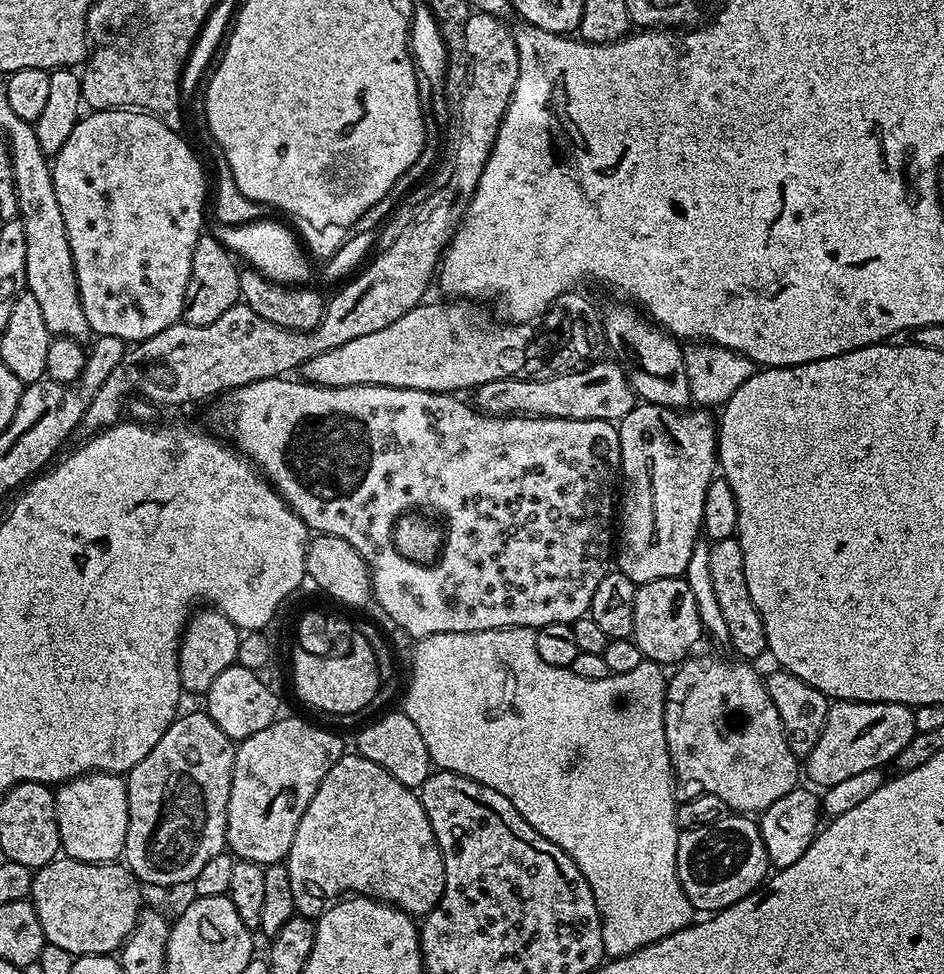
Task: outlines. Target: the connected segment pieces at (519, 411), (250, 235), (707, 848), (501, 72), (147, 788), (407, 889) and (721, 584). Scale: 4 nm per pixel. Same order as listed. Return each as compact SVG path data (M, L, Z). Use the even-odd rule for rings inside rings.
M597 359L579 372L567 372L549 380L495 380L475 389L474 404L485 416L549 416L567 420L610 420L619 422L636 407L638 397L619 363Z
M268 218L242 225L224 225L216 222L211 225L210 235L218 238L218 242L222 242L222 246L226 246L233 256L255 272L261 272L266 279L276 284L307 285L311 281L308 279L312 276L313 261L304 244L298 239L297 233L287 223L284 224Z
M725 814L718 822L701 828L685 828L678 838L678 882L682 882L682 890L686 898L690 898L693 909L700 914L720 912L723 908L734 906L751 892L755 892L767 881L770 865L766 846L762 842L760 825L748 814Z
M479 10L473 11L468 17L466 22L466 46L464 47L463 55L468 56L468 81L464 84L464 93L460 96L460 141L456 144L456 157L452 160L452 173L448 176L448 181L445 182L441 188L436 188L416 209L412 212L412 217L405 222L400 228L400 233L393 238L392 244L388 244L380 253L377 251L375 255L371 257L363 265L362 270L357 271L355 275L351 277L343 285L344 289L337 294L336 297L329 299L324 306L324 313L322 318L318 322L318 326L310 332L295 332L289 328L283 328L282 326L274 326L274 322L266 322L266 318L261 318L259 314L254 314L254 310L250 310L250 306L246 306L243 302L230 306L230 310L226 310L226 314L220 315L217 320L210 322L210 326L190 326L183 320L176 324L171 324L162 330L161 333L154 335L150 339L146 339L137 343L134 347L129 349L129 352L123 356L122 362L118 364L110 372L106 381L98 388L98 393L91 399L90 406L87 407L86 414L80 420L80 430L83 435L95 435L97 432L104 428L110 428L113 425L121 421L121 416L124 410L124 398L138 386L150 386L150 398L156 404L166 404L168 406L180 406L194 400L204 400L207 396L219 397L225 392L231 392L233 388L241 388L246 386L250 382L258 382L259 380L265 380L271 376L278 376L281 378L287 377L292 372L303 366L308 359L312 356L317 356L322 354L326 350L334 350L338 346L342 346L345 342L354 342L354 338L363 338L365 334L374 334L374 330L383 330L384 327L390 326L390 322L398 322L398 318L402 318L402 314L406 314L409 310L416 307L417 304L421 303L425 299L424 291L428 288L428 283L433 283L434 273L437 271L438 265L444 255L444 250L447 248L448 244L452 241L452 235L455 234L456 228L460 225L460 221L463 220L466 210L470 206L470 202L474 198L474 190L478 190L478 182L482 178L482 170L486 166L486 162L490 158L490 150L494 146L494 142L498 138L498 130L502 126L502 118L506 114L508 109L508 103L510 98L514 94L514 86L518 82L518 46L516 45L516 38L511 27L507 28L502 21L496 17L496 14L492 12L482 12Z
M200 710L177 715L166 734L158 738L158 746L128 771L128 825L122 860L141 885L157 884L160 888L168 888L171 884L191 885L198 870L202 870L210 858L225 851L226 810L235 757L234 741L218 730L207 711Z
M346 754L334 766L330 766L330 774L322 778L314 798L310 798L310 806L306 806L306 814L302 814L302 822L298 822L298 830L294 834L294 846L290 846L288 858L288 873L290 874L290 891L294 893L294 906L297 913L309 918L319 918L337 900L349 895L371 896L373 900L382 900L386 904L393 904L413 918L423 918L438 906L444 889L444 863L438 842L434 838L434 830L430 826L430 818L426 818L426 810L422 806L419 795L413 789L402 786L398 778L391 776L382 766L367 760L359 754Z
M718 540L711 545L710 579L718 598L718 607L722 610L722 618L726 621L730 648L736 651L733 653L739 659L756 662L760 655L768 652L766 626L762 626L762 614L758 614L758 606L754 606L754 598L750 598L750 590L746 587L746 570L742 566L742 546L739 540Z

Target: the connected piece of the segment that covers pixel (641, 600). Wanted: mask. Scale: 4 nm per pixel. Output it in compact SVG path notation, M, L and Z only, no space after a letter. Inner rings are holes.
M658 578L637 587L634 594L634 630L630 639L638 646L645 661L661 666L679 665L689 659L693 651L691 648L699 642L700 636L698 606L694 603L694 593L683 578Z

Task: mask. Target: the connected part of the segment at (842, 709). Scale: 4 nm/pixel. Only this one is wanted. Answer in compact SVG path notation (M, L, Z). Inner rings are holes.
M838 700L829 703L822 734L814 750L806 758L806 776L813 780L811 783L817 789L823 790L830 786L838 786L838 782L843 782L853 774L862 774L862 770L883 769L884 764L891 765L896 756L902 754L902 750L906 750L916 733L914 711L907 704L871 704L861 700Z

